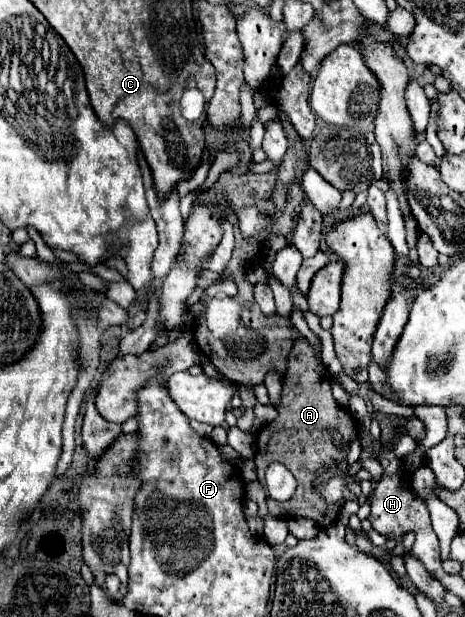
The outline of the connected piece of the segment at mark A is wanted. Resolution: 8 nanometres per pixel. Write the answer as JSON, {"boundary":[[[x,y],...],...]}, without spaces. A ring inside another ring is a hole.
{"boundary":[[[298,337],[294,341],[288,371],[282,381],[282,397],[276,405],[278,417],[264,425],[256,435],[256,473],[258,481],[264,485],[264,471],[270,461],[278,461],[292,471],[296,477],[296,493],[288,501],[274,501],[266,497],[268,513],[274,517],[290,519],[290,517],[306,517],[316,521],[320,527],[328,527],[336,521],[342,501],[348,497],[348,463],[346,455],[338,451],[332,443],[332,431],[340,431],[346,441],[352,441],[358,433],[356,419],[336,403],[330,391],[330,375],[322,365],[322,359],[316,357],[314,347],[306,337]]]}

